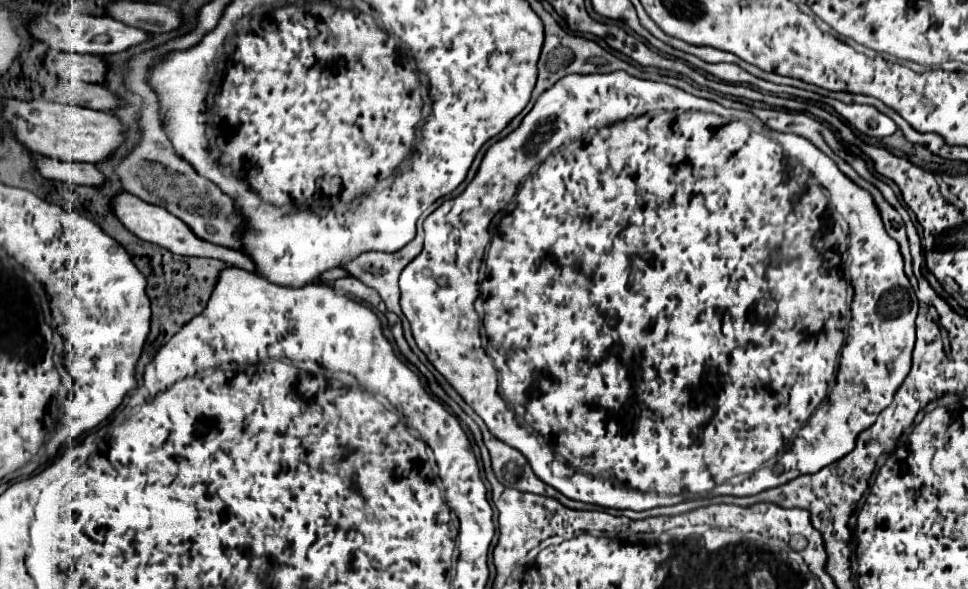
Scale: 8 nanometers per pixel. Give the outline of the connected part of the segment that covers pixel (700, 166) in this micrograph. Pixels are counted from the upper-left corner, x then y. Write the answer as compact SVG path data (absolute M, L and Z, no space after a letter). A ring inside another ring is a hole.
M615 71L611 75L567 75L567 79L561 79L559 83L555 83L555 87L551 87L551 91L545 91L535 107L525 115L525 119L521 121L521 125L509 133L503 141L497 141L493 147L489 147L489 153L485 153L481 169L477 171L475 179L467 185L467 189L453 197L443 201L443 205L439 209L435 209L423 223L425 233L423 251L403 269L401 279L399 279L399 287L401 287L401 309L407 317L407 321L411 323L411 331L413 337L417 341L417 347L425 353L425 357L431 361L431 365L449 381L449 385L463 397L463 401L467 405L473 407L473 411L485 421L487 429L501 439L503 443L507 443L509 447L521 451L525 455L525 459L529 461L531 469L535 471L535 475L555 487L559 493L563 493L569 499L575 501L583 501L583 503L593 503L593 505L601 505L601 507L609 507L609 509L630 509L633 511L644 511L651 508L659 507L659 505L677 505L681 501L693 498L707 498L719 495L730 495L735 497L745 497L745 495L757 495L765 489L771 487L779 487L799 475L809 475L809 473L817 473L823 467L831 465L833 461L837 461L839 457L847 455L853 451L857 435L865 429L869 429L879 413L891 405L895 391L899 389L899 385L905 381L905 377L909 375L911 369L911 351L915 345L915 317L917 317L917 297L909 285L909 279L903 273L903 257L899 253L897 243L887 237L887 231L883 227L881 215L877 205L873 203L873 197L861 189L859 185L855 185L849 177L845 177L837 165L825 155L821 153L811 141L799 137L799 135L789 135L789 133L777 133L775 137L767 137L767 127L755 115L749 111L741 111L735 109L725 108L717 103L717 111L714 109L714 101L707 101L707 99L699 99L693 97L673 85L667 83L655 83L655 81L643 81L637 77L631 77L623 71ZM531 135L545 135L543 143L537 147L535 153L527 153L527 141ZM505 153L511 153L511 165L505 163ZM515 201L515 207L509 213L499 215L507 203ZM833 211L837 211L847 227L849 227L849 235L845 237L845 233L841 231L841 227L835 223L833 219ZM485 261L487 273L485 279L479 285L479 267ZM847 285L853 285L853 301L851 301L851 315L849 315L849 307L845 303L845 289ZM483 289L483 323L487 323L487 339L483 339L481 335L481 327L479 327L479 313L475 309L475 299L481 295ZM629 415L639 415L641 417L641 425L625 425L629 423ZM805 423L811 423L811 427L807 427L807 437L805 439L797 439L797 433L801 431L801 427Z

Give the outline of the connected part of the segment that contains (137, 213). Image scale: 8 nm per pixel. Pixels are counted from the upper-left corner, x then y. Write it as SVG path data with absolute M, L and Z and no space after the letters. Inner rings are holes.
M121 193L119 197L113 199L113 211L115 215L123 221L123 225L133 233L137 235L139 239L143 241L149 241L149 243L155 243L163 249L169 249L171 253L175 255L185 255L185 257L209 257L209 259L219 259L219 261L225 261L233 267L239 267L239 269L245 269L249 273L257 273L257 267L255 263L245 255L245 253L239 253L239 251L231 251L227 247L219 247L219 245L211 245L203 239L199 239L193 229L183 223L181 219L177 219L175 215L171 215L169 211L163 211L163 207L155 207L151 203L145 203L143 199L131 195L131 193Z

